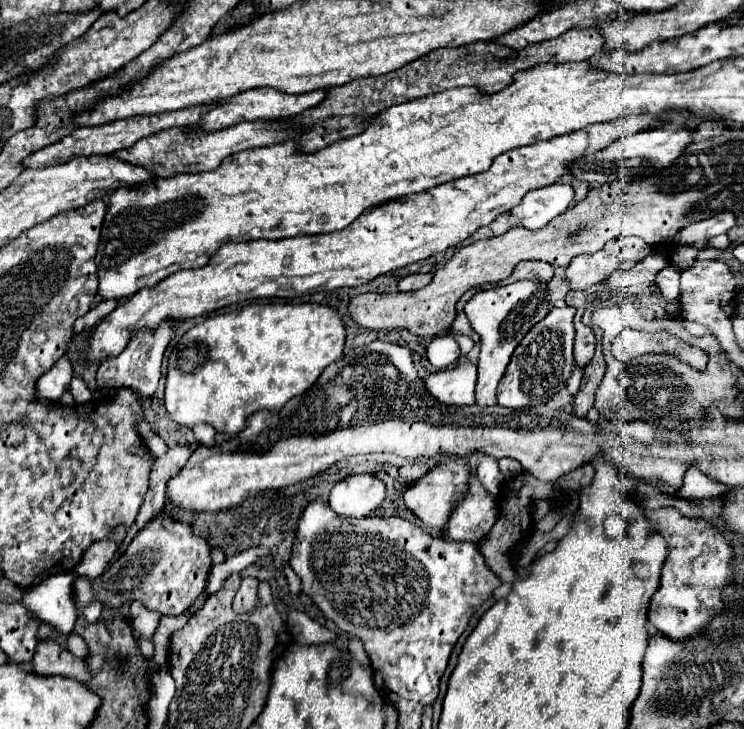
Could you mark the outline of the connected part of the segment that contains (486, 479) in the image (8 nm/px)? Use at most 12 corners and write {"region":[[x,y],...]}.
{"region":[[480,454],[476,476],[490,494],[498,496],[504,474],[498,458]]}

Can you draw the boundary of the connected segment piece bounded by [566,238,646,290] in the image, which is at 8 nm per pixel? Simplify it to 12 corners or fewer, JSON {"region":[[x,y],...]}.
{"region":[[640,238],[610,240],[604,250],[582,254],[566,268],[572,290],[588,290],[618,270],[634,266]]}

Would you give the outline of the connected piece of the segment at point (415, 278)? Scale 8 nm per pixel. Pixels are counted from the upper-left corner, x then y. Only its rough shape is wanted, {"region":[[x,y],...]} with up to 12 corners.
{"region":[[410,274],[398,282],[400,292],[424,288],[430,274]]}

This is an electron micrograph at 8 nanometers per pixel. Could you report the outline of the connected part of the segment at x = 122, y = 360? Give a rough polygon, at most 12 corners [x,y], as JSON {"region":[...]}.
{"region":[[178,322],[134,334],[98,366],[96,392],[130,386],[152,396]]}

